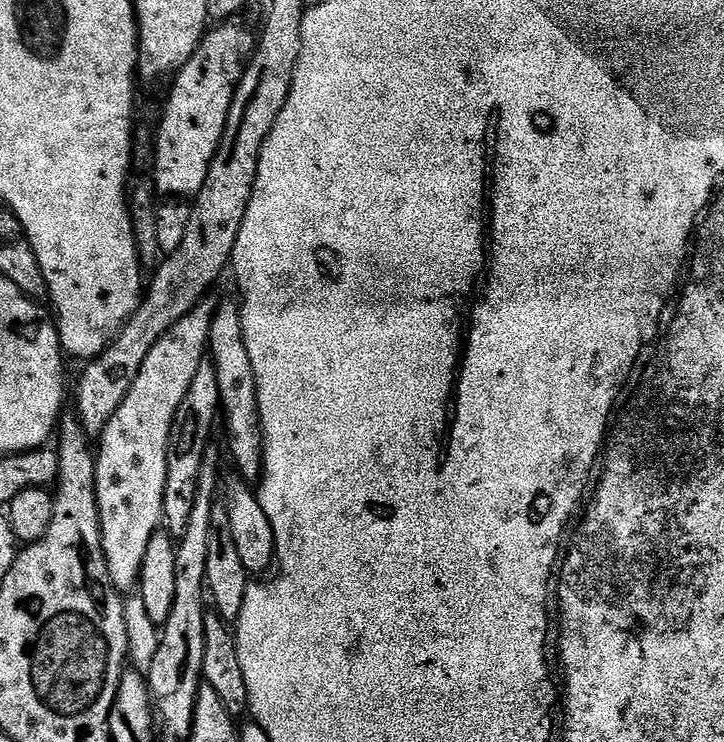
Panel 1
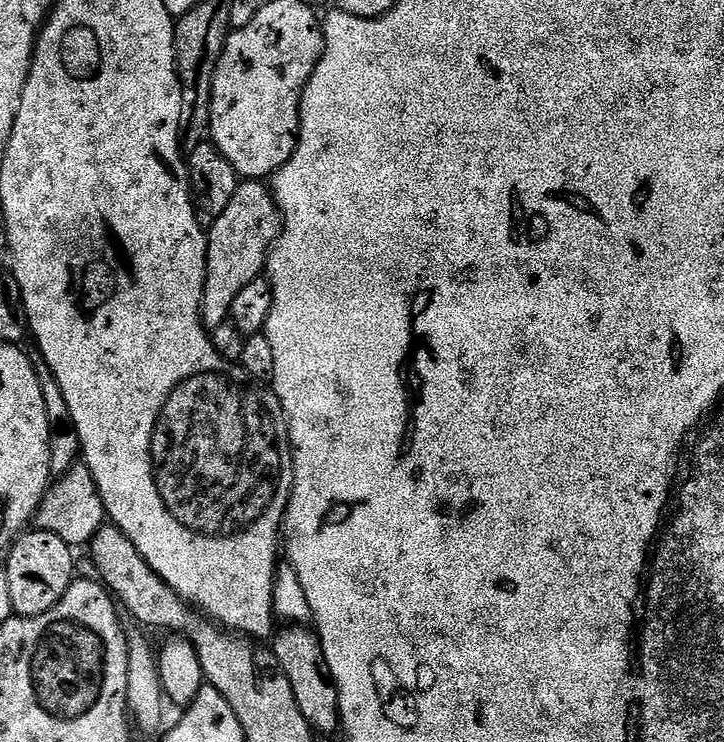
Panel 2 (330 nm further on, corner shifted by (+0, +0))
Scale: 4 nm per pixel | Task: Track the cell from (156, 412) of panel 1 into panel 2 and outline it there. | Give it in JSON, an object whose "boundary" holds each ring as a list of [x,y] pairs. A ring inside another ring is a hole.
{"boundary":[[[244,180],[239,184],[234,190],[234,198],[230,198],[226,205],[226,211],[207,229],[208,265],[202,305],[205,328],[211,330],[229,323],[230,306],[234,306],[235,296],[265,271],[281,227],[280,208],[272,197],[271,187],[259,180]]]}

